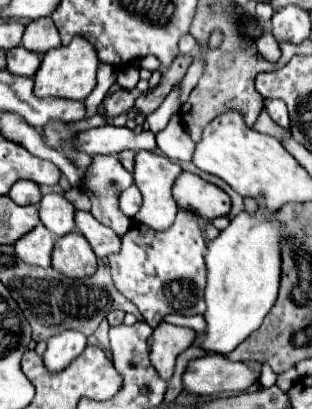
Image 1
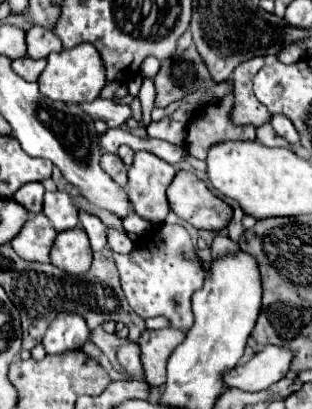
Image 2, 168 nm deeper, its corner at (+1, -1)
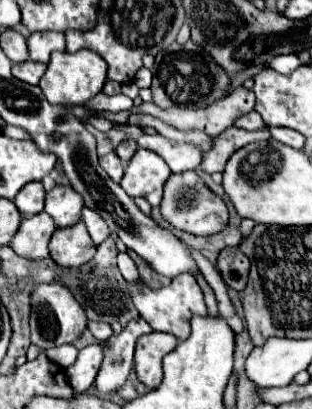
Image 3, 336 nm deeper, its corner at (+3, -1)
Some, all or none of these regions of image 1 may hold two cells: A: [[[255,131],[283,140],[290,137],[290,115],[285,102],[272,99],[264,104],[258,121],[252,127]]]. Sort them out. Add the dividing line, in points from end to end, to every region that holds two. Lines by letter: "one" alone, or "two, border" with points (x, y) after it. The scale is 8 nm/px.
A: two, border (264, 106), (267, 114), (273, 120), (281, 127), (289, 130)

